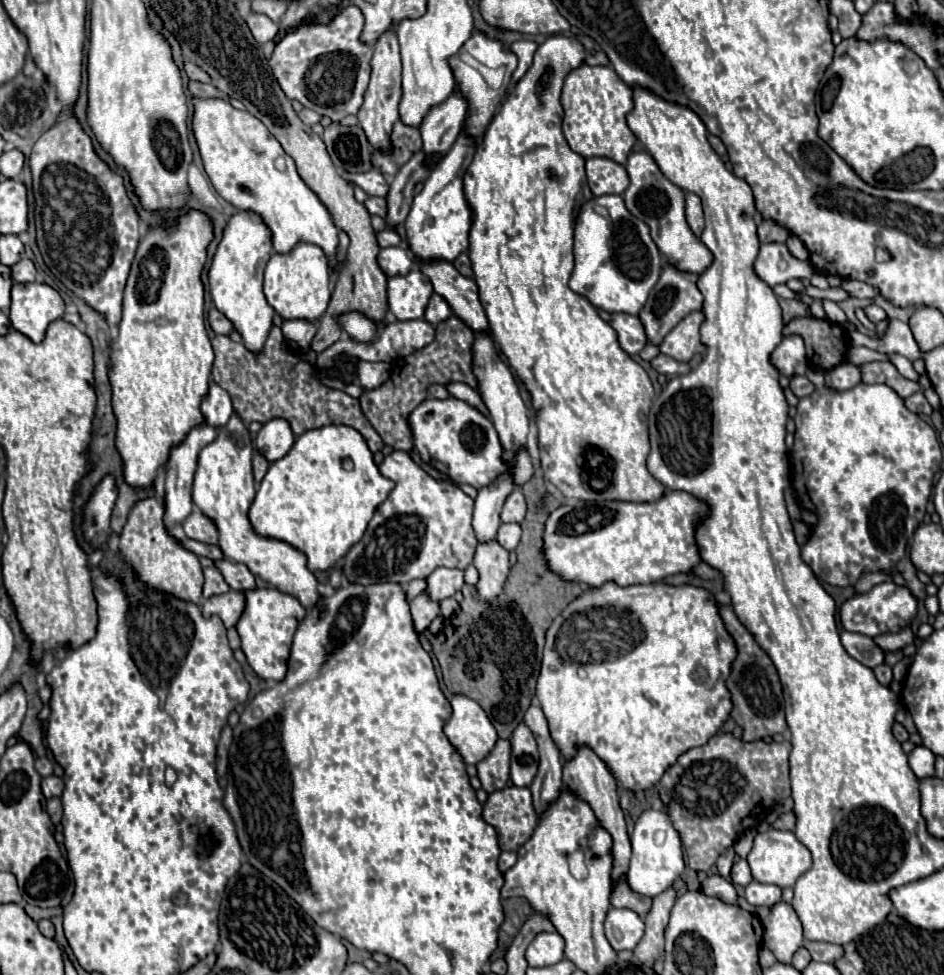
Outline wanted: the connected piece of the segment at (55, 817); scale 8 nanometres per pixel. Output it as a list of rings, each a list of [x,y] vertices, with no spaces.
[[[49,798],[49,800],[47,800],[47,812],[49,812],[49,816],[51,816],[51,822],[53,822],[53,824],[59,824],[59,822],[61,822],[61,816],[63,816],[61,800],[59,800],[59,798]]]

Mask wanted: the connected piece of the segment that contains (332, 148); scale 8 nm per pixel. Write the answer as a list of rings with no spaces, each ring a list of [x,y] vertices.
[[[333,122],[321,136],[333,164],[345,172],[367,172],[371,164],[371,146],[361,126],[341,126]]]

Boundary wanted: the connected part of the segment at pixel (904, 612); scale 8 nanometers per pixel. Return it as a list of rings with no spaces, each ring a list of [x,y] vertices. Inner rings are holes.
[[[877,584],[869,592],[855,596],[841,606],[843,628],[859,634],[897,632],[907,624],[911,624],[915,614],[917,614],[917,600],[911,596],[907,586],[897,586],[897,584]]]

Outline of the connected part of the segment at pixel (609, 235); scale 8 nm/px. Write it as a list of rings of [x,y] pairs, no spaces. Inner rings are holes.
[[[599,196],[589,200],[577,220],[575,226],[575,270],[571,274],[571,290],[585,296],[595,308],[601,308],[605,312],[625,312],[625,314],[639,314],[639,310],[643,308],[651,288],[657,284],[659,274],[663,270],[661,264],[661,254],[657,252],[657,246],[653,244],[651,236],[649,236],[649,226],[641,220],[637,220],[627,208],[621,196]],[[595,204],[607,208],[609,218],[597,214],[593,208]]]

